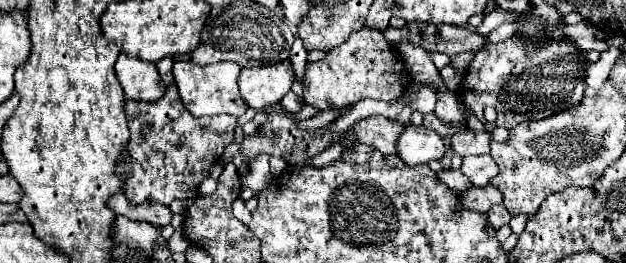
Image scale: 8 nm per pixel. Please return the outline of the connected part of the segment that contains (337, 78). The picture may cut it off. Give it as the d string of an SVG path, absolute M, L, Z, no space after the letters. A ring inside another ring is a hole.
M362 27L354 35L350 35L340 47L328 53L328 59L308 63L302 79L304 103L312 105L320 111L324 109L340 109L344 105L354 105L360 99L380 99L394 101L400 97L402 89L412 85L412 77L406 71L400 57L390 43L386 43L380 31Z

